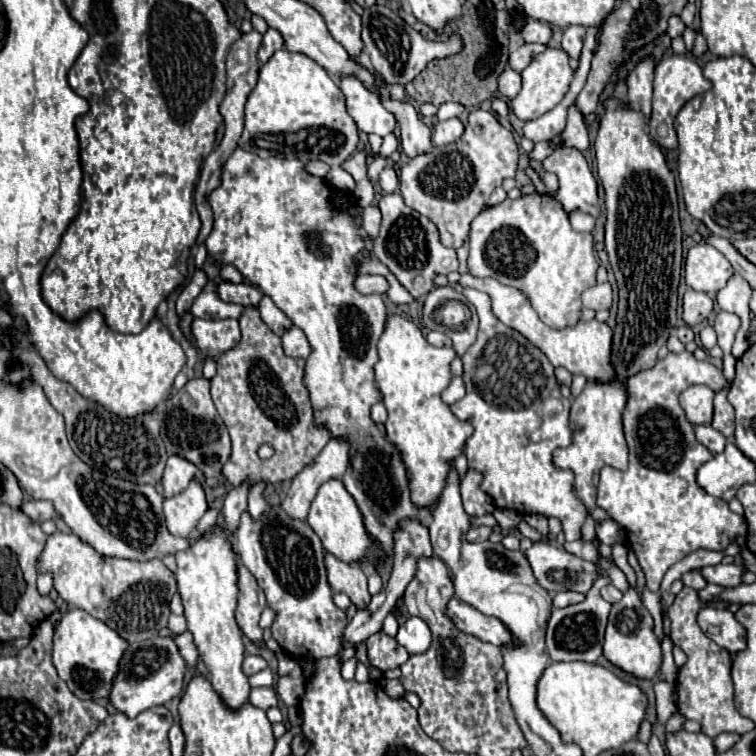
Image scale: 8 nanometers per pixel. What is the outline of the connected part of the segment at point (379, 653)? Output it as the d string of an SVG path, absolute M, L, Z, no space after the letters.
M382 632L370 636L370 640L366 640L366 644L368 644L370 664L380 668L382 672L386 672L390 668L398 668L410 658L406 648L402 648L394 638L388 638Z

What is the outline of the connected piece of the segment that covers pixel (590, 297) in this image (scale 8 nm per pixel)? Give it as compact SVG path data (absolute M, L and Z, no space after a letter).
M596 284L594 288L588 288L582 294L582 302L586 308L592 310L608 310L612 306L612 286L606 284Z

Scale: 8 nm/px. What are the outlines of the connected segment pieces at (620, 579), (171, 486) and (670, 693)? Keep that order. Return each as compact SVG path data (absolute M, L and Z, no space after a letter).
M602 558L602 566L606 568L606 572L610 574L610 578L614 580L614 586L620 590L620 592L628 592L628 582L626 582L626 576L616 568L616 566L612 566L608 560L604 560Z
M170 456L166 462L166 470L164 470L164 484L162 484L164 496L172 498L180 494L182 490L188 488L194 476L196 476L194 464L190 464L188 460L182 460L180 456Z
M654 682L656 692L656 724L664 724L676 710L676 688L670 682Z

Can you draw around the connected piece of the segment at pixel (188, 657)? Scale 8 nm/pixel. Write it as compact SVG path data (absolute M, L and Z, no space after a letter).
M184 632L182 636L172 636L178 644L178 650L182 654L182 658L186 660L188 668L196 668L196 662L198 662L198 650L194 646L194 640L190 636L190 632Z

